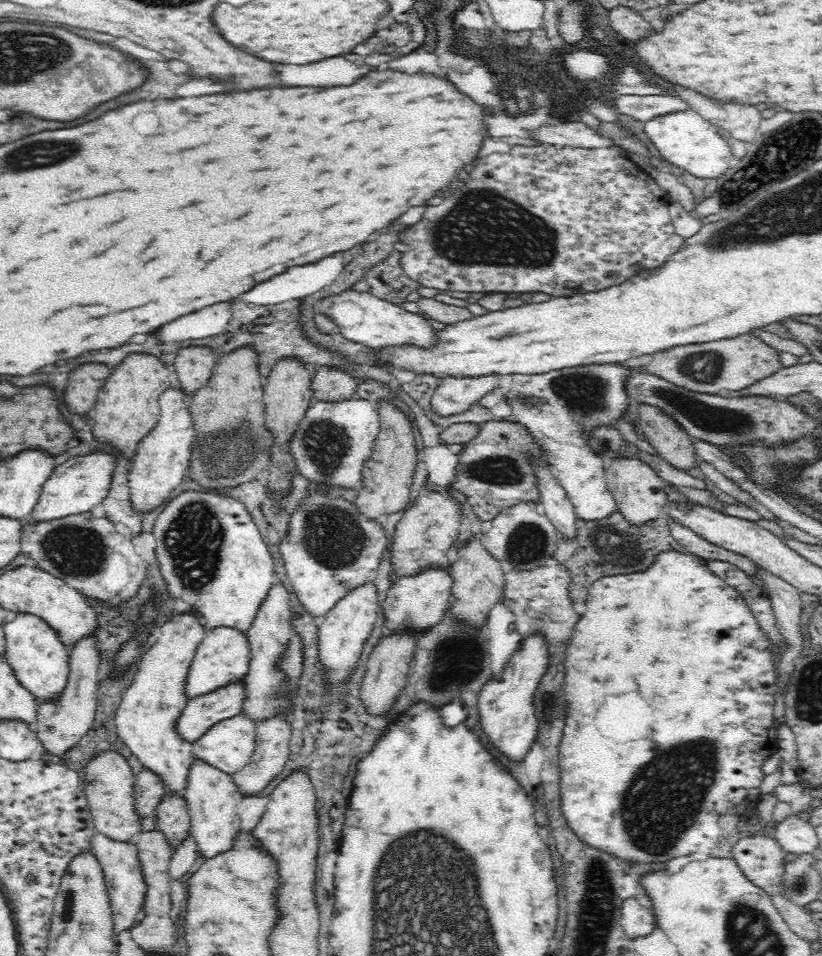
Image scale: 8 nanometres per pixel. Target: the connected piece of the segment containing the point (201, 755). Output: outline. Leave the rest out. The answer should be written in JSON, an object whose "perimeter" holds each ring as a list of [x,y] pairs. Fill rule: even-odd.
{"perimeter":[[[241,714],[232,715],[211,724],[197,739],[191,743],[191,756],[212,768],[232,774],[247,762],[253,749],[255,739],[255,723]]]}

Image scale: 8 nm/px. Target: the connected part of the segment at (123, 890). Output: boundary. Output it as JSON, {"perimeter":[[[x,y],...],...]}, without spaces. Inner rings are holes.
{"perimeter":[[[94,831],[88,851],[93,853],[102,871],[110,903],[112,924],[115,930],[124,931],[140,916],[142,897],[146,888],[134,845],[131,841],[114,840],[100,831]]]}

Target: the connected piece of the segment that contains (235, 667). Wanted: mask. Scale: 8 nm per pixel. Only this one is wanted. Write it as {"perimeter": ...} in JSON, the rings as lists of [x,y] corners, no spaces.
{"perimeter":[[[227,627],[211,629],[195,646],[192,658],[190,659],[190,662],[187,663],[187,671],[183,675],[183,695],[186,698],[192,698],[201,694],[206,694],[221,686],[226,686],[227,684],[237,683],[244,674],[244,671],[247,670],[248,657],[246,634],[242,634]]]}

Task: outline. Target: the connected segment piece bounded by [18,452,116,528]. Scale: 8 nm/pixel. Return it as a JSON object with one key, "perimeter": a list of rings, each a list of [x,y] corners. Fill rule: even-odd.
{"perimeter":[[[105,452],[70,457],[62,464],[55,464],[42,482],[36,504],[26,516],[18,519],[18,523],[24,528],[26,525],[38,522],[89,512],[95,506],[102,505],[103,500],[109,495],[114,468],[116,468],[115,457],[112,453]]]}

